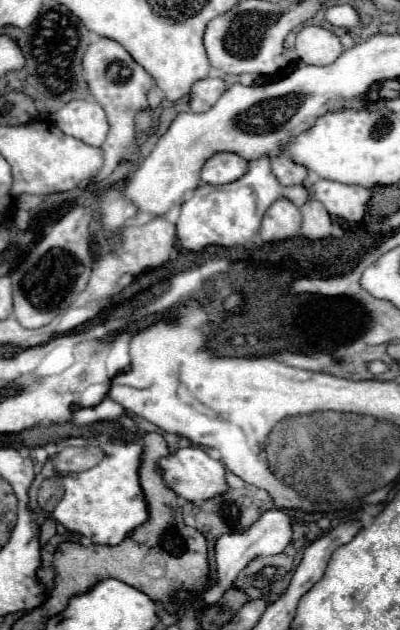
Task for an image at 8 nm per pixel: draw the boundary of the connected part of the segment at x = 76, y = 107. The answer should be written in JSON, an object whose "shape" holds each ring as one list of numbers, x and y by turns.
{"shape":[[88,99,66,103,60,111,52,113,50,119,60,127,60,131,92,147,100,147,108,133,108,121,104,109,96,101]]}

